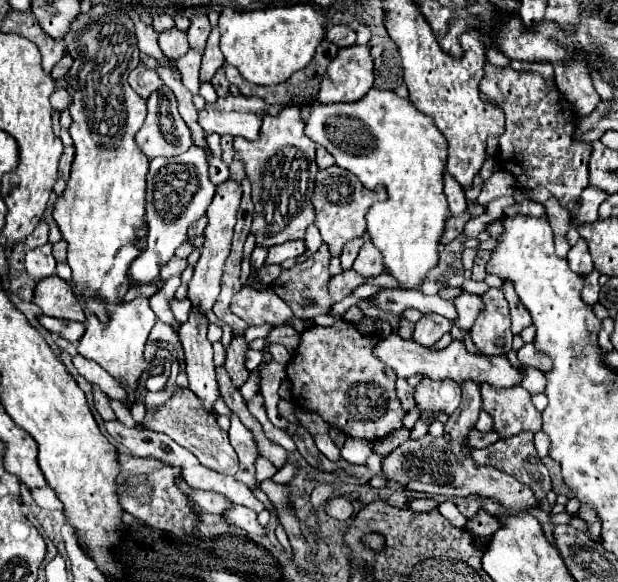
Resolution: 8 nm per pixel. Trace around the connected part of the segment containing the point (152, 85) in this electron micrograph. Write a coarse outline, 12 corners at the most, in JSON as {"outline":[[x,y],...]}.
{"outline":[[138,64],[130,72],[130,86],[142,98],[162,88],[156,70]]}

